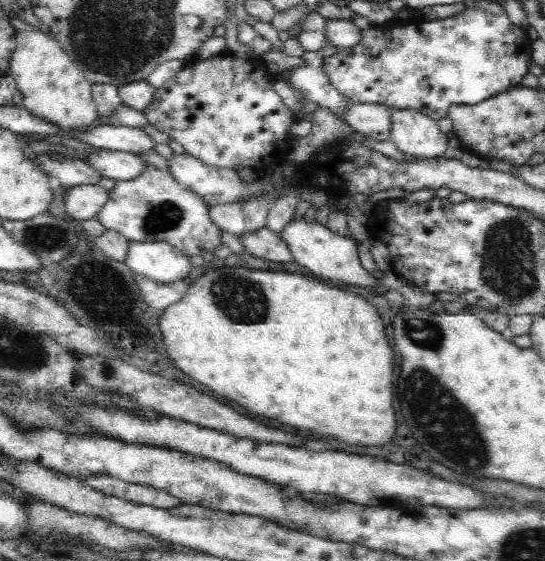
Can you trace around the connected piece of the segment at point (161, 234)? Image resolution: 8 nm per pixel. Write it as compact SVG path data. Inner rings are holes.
M152 165L146 167L136 179L116 181L114 189L108 193L108 203L104 203L96 219L106 227L106 231L116 231L130 243L166 241L188 257L214 253L214 249L222 245L222 229L212 221L210 207L204 199L182 187L174 177L170 177L170 173L164 173Z

